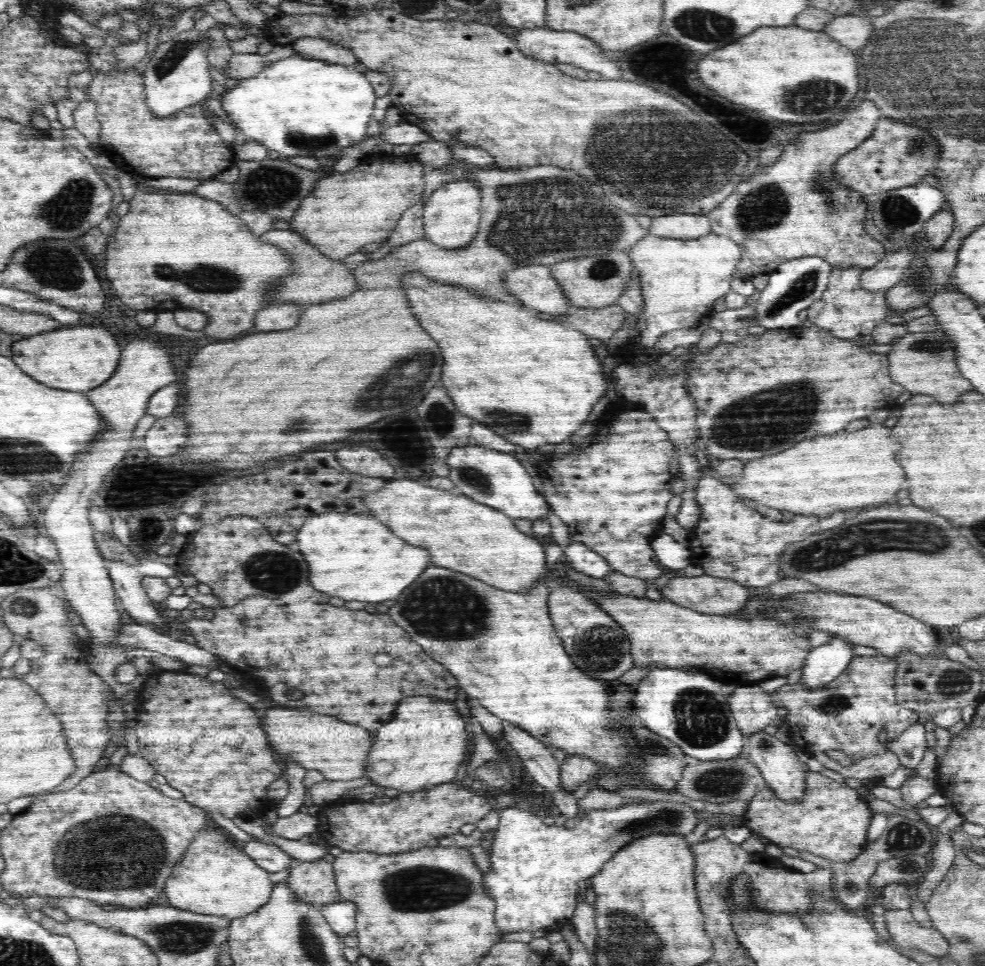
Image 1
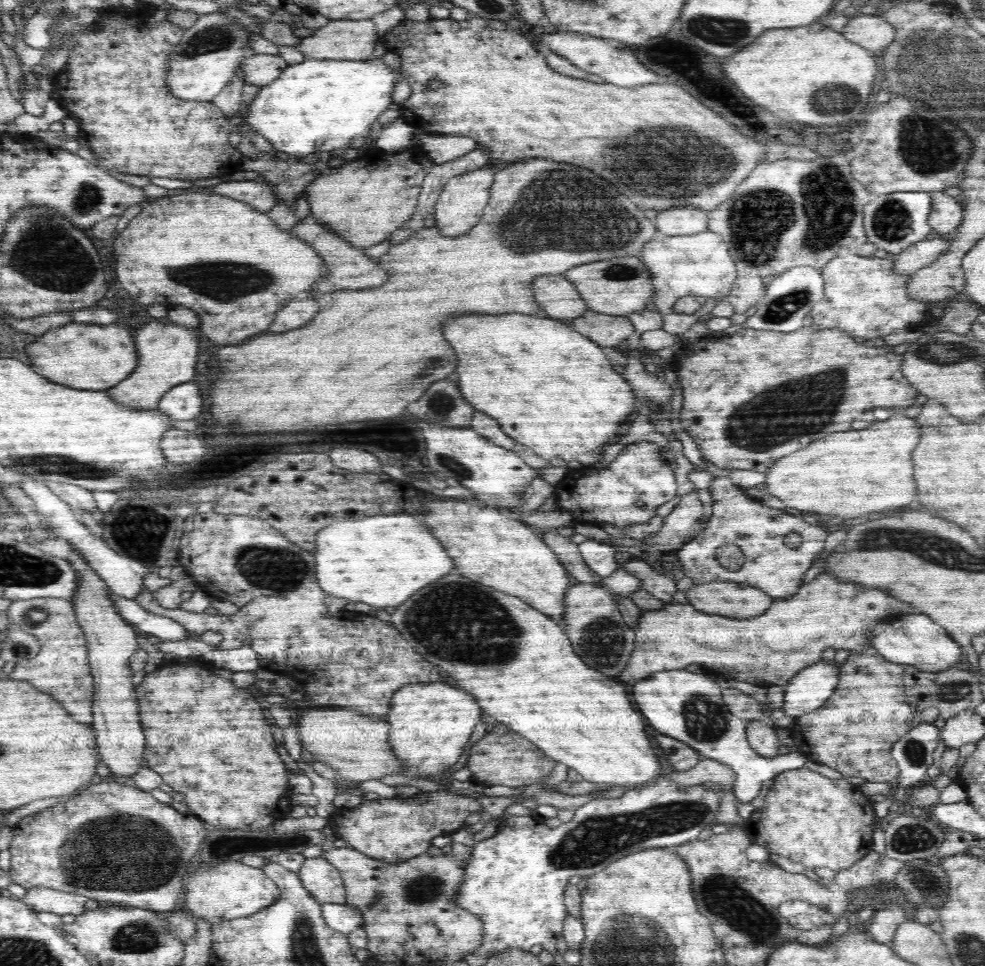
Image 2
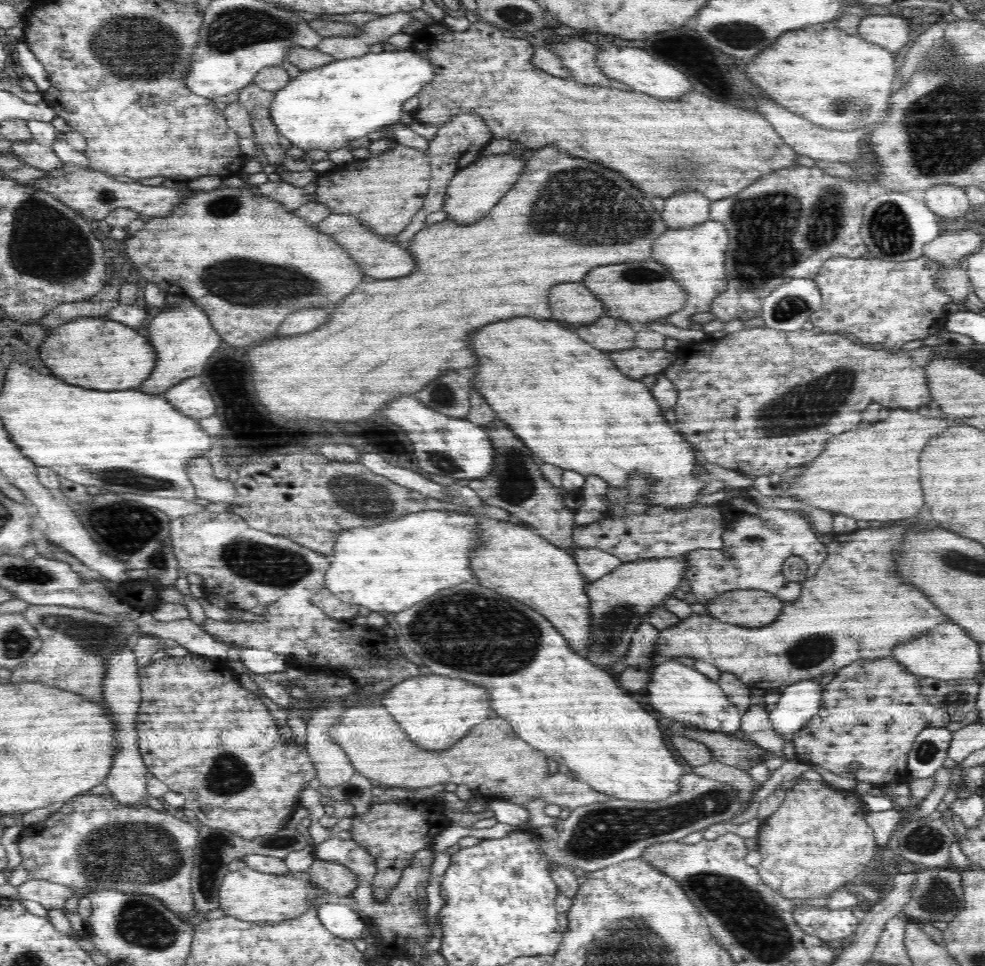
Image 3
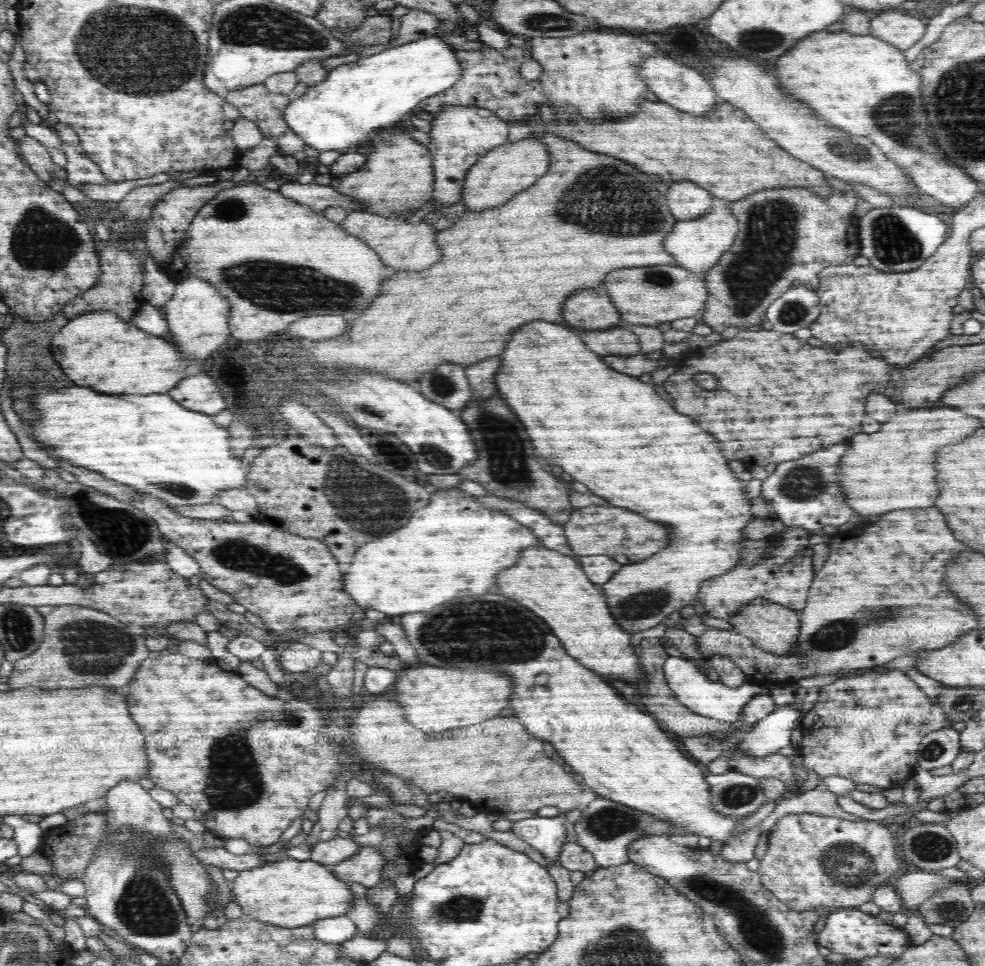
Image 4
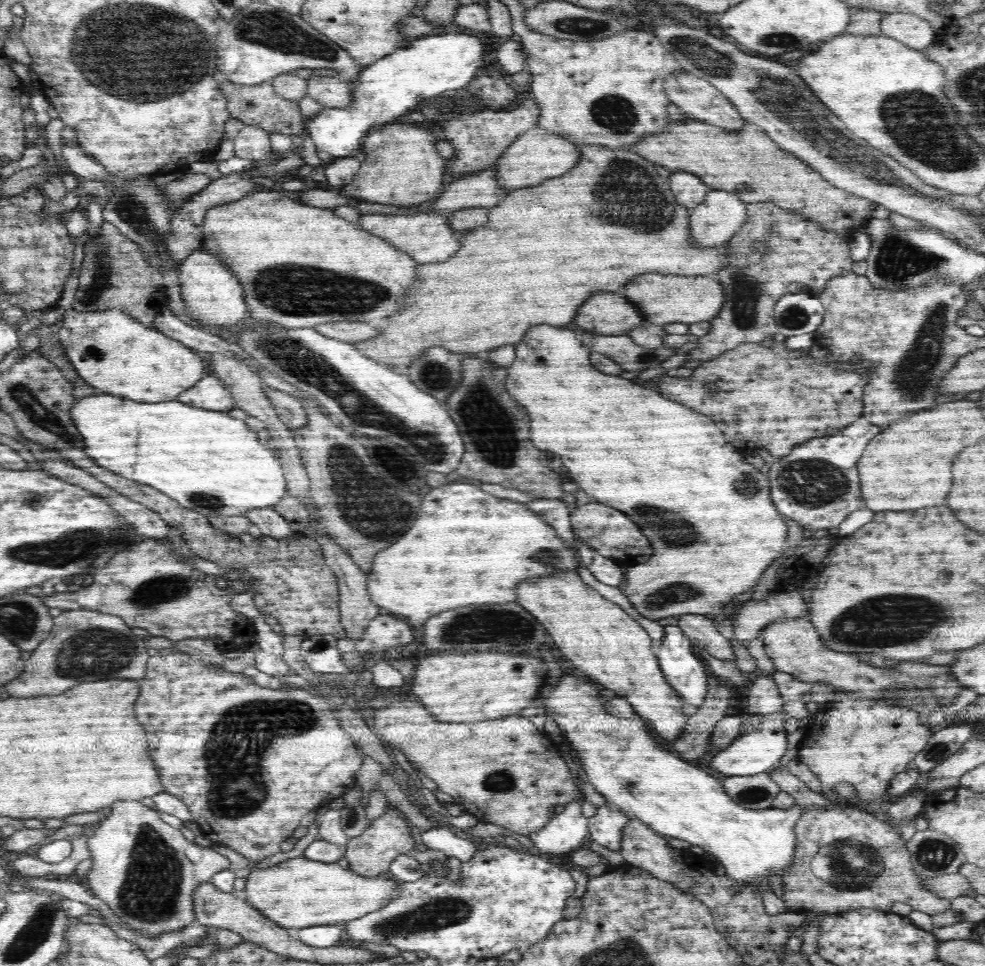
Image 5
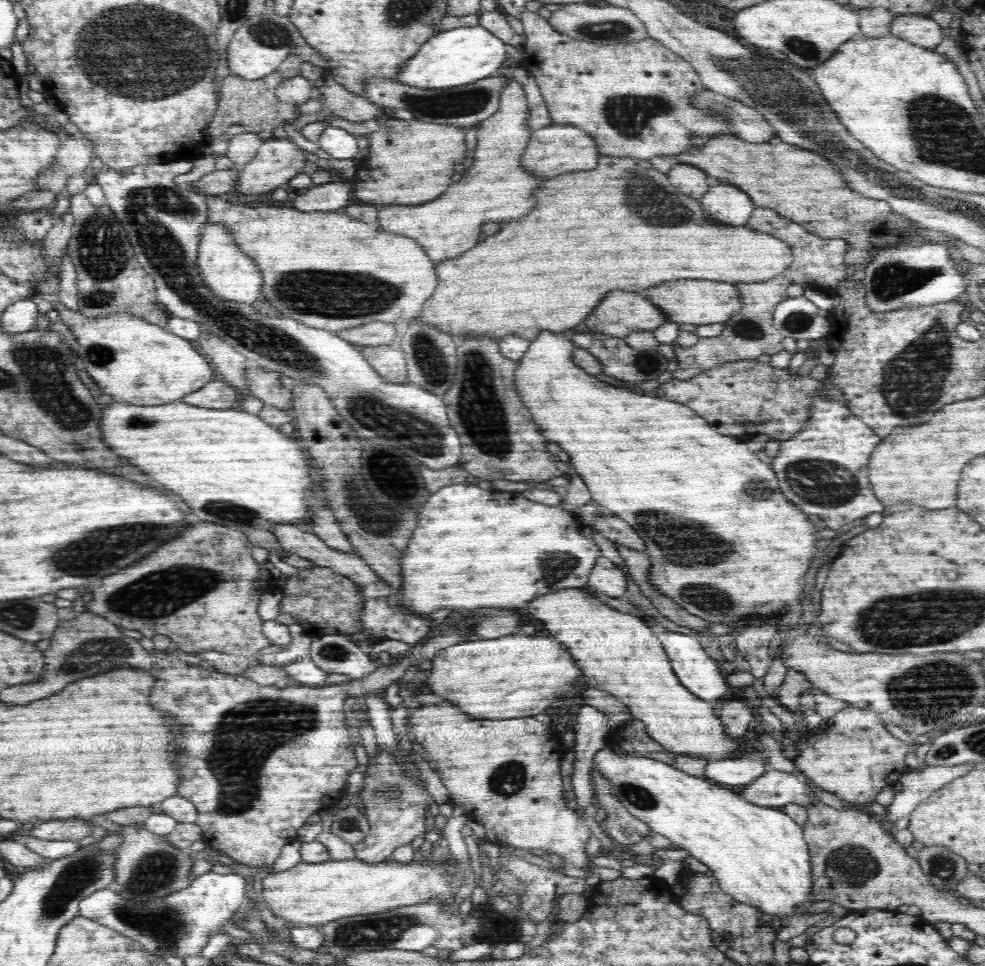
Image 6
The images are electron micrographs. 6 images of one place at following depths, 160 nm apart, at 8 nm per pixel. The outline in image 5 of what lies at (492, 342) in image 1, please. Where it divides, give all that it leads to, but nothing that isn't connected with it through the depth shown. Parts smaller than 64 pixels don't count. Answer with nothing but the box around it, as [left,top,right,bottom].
[505,324,788,620]

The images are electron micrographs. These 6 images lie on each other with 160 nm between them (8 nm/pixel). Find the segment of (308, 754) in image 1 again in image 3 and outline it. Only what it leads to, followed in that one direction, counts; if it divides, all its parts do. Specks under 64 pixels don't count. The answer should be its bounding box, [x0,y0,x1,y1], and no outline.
[330,701,612,812]

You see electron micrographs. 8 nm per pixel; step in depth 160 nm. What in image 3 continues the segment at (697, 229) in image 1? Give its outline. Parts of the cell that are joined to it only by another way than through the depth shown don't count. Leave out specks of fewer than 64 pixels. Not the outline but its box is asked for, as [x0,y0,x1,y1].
[662,191,711,229]

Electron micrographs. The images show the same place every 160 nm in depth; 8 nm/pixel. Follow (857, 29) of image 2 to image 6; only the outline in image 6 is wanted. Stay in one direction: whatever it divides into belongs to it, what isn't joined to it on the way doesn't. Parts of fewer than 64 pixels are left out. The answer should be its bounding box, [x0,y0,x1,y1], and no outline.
[890,15,944,49]

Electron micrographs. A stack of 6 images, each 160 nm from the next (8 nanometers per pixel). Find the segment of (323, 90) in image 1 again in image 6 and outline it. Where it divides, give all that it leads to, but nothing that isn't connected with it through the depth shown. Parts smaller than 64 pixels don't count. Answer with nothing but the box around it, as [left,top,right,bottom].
[317,25,507,160]

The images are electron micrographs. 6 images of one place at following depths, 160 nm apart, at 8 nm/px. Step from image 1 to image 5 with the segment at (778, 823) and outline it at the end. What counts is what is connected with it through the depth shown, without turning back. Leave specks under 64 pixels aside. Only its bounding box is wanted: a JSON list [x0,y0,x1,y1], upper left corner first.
[766,765,950,916]

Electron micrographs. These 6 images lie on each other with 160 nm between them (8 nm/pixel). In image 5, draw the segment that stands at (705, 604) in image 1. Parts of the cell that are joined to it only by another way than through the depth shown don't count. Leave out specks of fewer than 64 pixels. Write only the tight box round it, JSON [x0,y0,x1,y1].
[760,617,964,717]

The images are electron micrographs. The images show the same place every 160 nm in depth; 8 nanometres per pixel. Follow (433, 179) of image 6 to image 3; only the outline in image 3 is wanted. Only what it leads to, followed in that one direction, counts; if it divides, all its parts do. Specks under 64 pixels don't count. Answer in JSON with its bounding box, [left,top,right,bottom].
[316,142,431,237]

